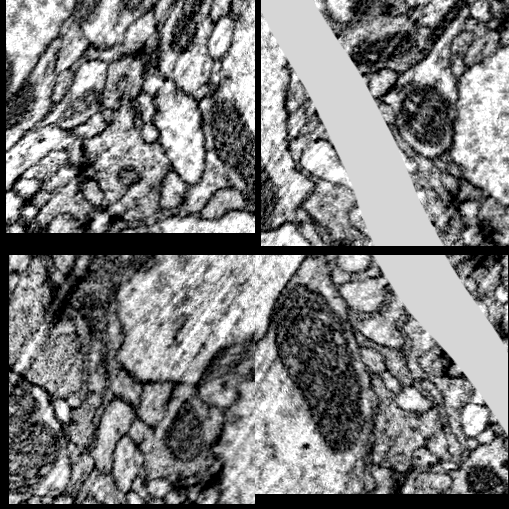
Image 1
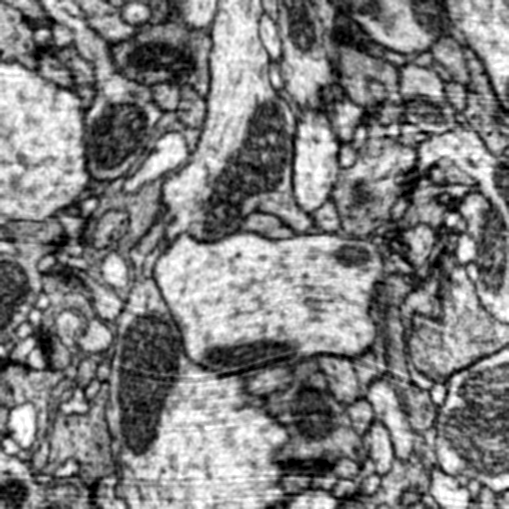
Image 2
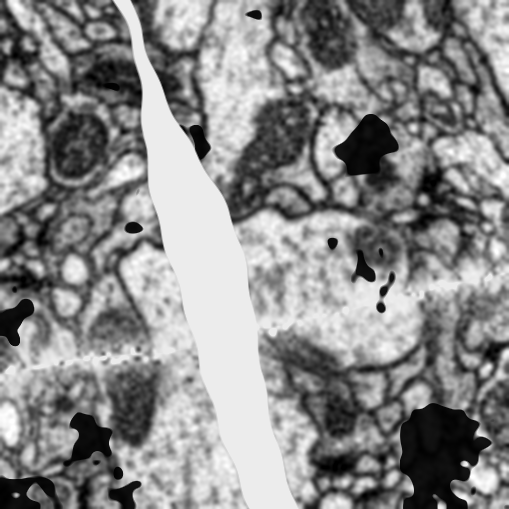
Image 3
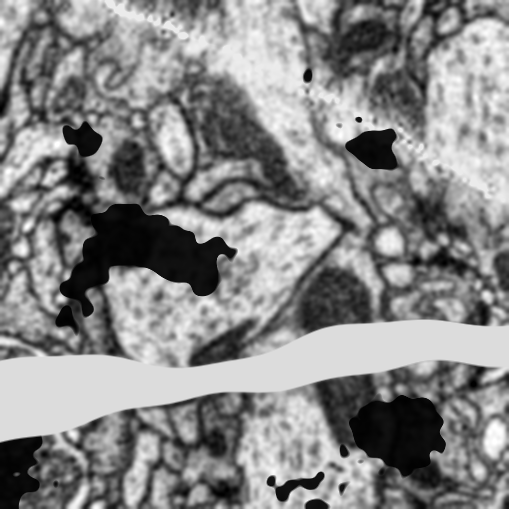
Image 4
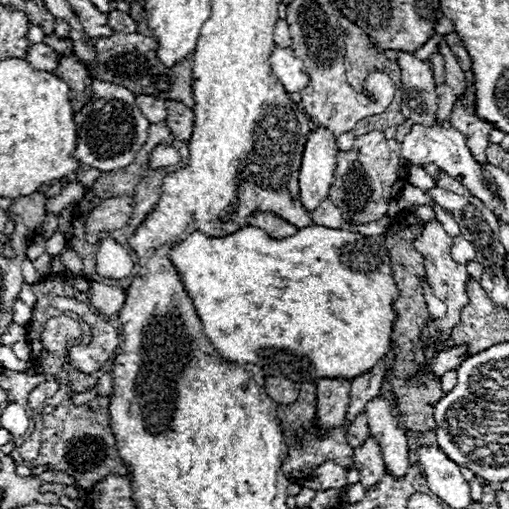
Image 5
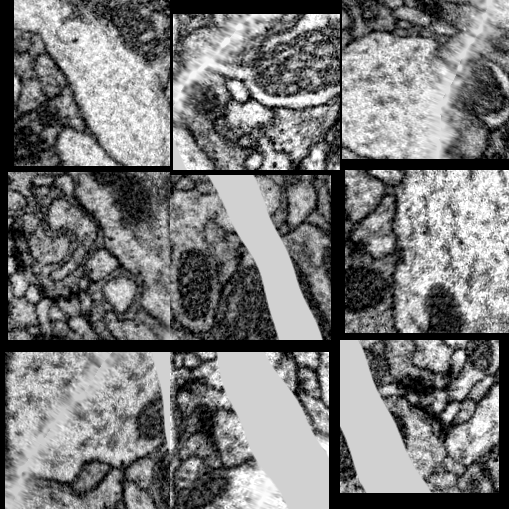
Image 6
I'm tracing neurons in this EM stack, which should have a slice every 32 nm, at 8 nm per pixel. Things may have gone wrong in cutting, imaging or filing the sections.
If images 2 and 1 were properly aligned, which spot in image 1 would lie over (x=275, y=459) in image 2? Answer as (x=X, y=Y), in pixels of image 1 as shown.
(x=218, y=474)

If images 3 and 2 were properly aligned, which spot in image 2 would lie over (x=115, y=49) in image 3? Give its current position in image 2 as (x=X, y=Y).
(x=151, y=30)

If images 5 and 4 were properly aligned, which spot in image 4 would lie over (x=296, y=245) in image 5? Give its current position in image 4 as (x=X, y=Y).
(x=200, y=226)

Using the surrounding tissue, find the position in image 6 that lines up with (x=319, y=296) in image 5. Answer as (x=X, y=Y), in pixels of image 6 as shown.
(x=106, y=385)

